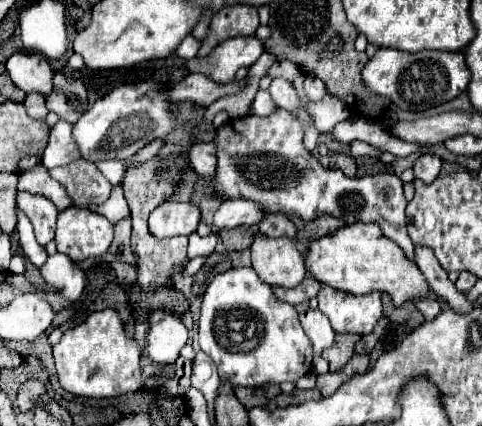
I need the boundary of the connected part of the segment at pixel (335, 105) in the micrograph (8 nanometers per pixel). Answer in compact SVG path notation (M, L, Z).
M298 77L298 79L294 81L294 87L296 87L296 93L300 95L302 103L304 103L304 105L308 107L308 111L312 113L312 117L314 117L316 127L318 127L320 133L330 133L336 123L348 119L350 111L346 111L346 109L344 109L344 103L340 103L338 99L334 99L330 93L328 93L324 99L320 99L320 101L316 101L316 103L310 103L310 101L304 97L304 93L302 93L302 85L300 85L302 79L304 79L304 77Z

